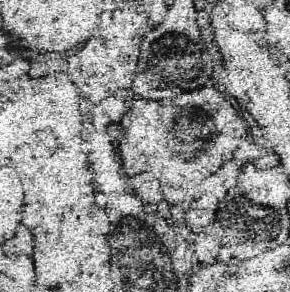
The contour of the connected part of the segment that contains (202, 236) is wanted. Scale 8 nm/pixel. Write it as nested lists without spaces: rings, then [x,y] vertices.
[[[199,233],[199,235],[195,235],[193,253],[195,253],[195,259],[197,259],[201,265],[213,263],[215,257],[217,257],[217,251],[219,251],[219,245],[215,243],[215,239],[213,239],[209,233]]]

